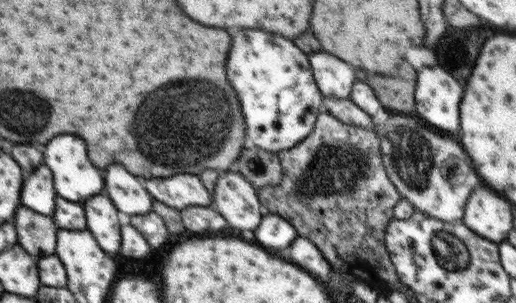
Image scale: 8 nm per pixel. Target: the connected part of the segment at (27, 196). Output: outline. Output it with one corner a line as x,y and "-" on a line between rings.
40,165
26,179
26,193
22,193
22,205
42,215
54,215
56,191
52,187
52,173
46,165

